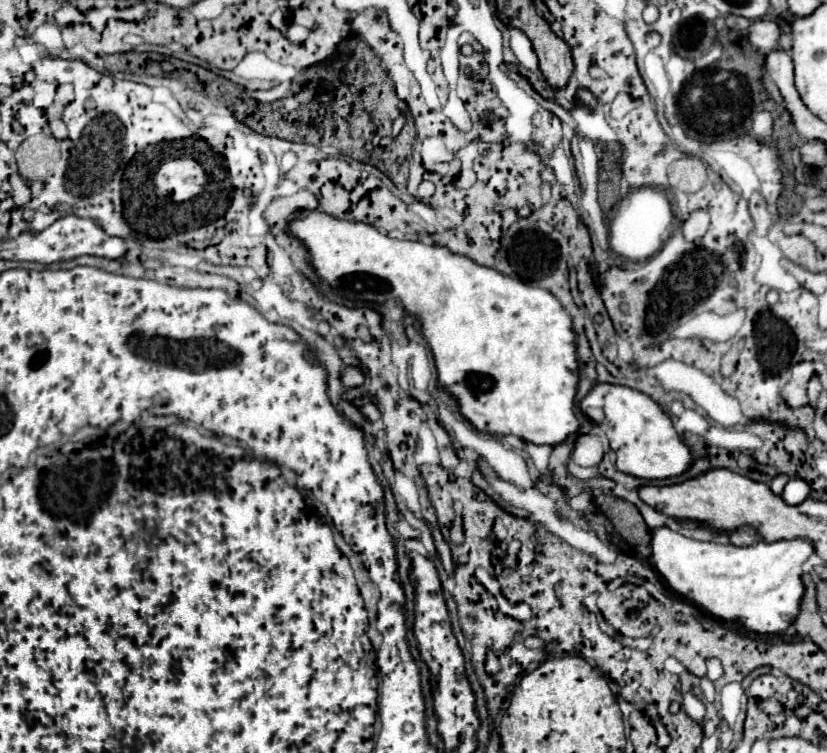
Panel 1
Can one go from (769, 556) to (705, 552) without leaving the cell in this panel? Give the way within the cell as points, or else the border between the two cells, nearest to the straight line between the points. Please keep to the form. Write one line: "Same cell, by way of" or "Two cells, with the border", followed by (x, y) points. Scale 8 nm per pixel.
Same cell, by way of (737, 557)

